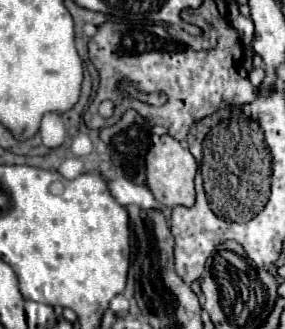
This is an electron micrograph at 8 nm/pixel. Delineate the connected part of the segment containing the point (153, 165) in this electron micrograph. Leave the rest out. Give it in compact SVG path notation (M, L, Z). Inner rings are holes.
M164 134L156 138L152 148L146 154L146 182L150 192L158 202L164 206L192 206L196 202L196 192L194 192L194 176L196 176L198 164L194 162L194 156L190 150L174 140L170 134Z

